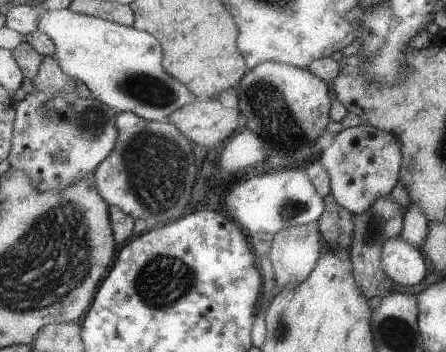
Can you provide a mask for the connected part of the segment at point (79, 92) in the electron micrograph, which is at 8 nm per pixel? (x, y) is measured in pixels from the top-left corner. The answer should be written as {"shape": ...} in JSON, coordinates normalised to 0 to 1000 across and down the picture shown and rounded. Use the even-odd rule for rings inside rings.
{"shape":[[[94,162],[85,210],[70,227],[83,261],[105,261],[110,273],[161,270],[168,278],[206,278],[200,253],[177,227],[150,216],[132,193],[126,162]]]}

